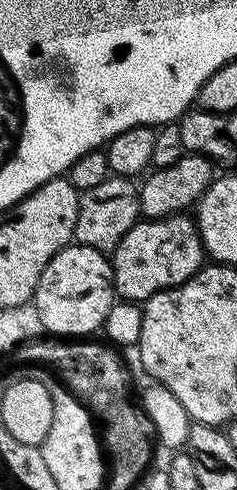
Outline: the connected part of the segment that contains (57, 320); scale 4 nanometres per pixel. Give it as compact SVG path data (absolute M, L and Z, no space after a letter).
M77 244L65 246L48 260L32 299L36 312L40 312L43 331L51 330L54 336L90 336L93 330L101 331L115 303L111 259L103 251Z

